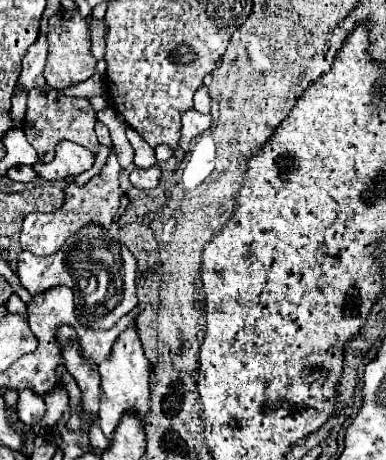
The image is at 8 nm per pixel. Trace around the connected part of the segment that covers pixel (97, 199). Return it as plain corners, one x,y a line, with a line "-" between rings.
114,150
110,152
106,164
102,166
100,174
96,174
86,186
68,184
66,186
66,202
56,214
28,214
24,218
24,226
20,232
20,244
24,250
36,254
36,256
48,256
60,250
64,240
72,234
76,234
84,224
96,222
104,228
110,228
110,222
116,216
116,210
120,208
120,192
118,192
118,172
120,164
116,160

